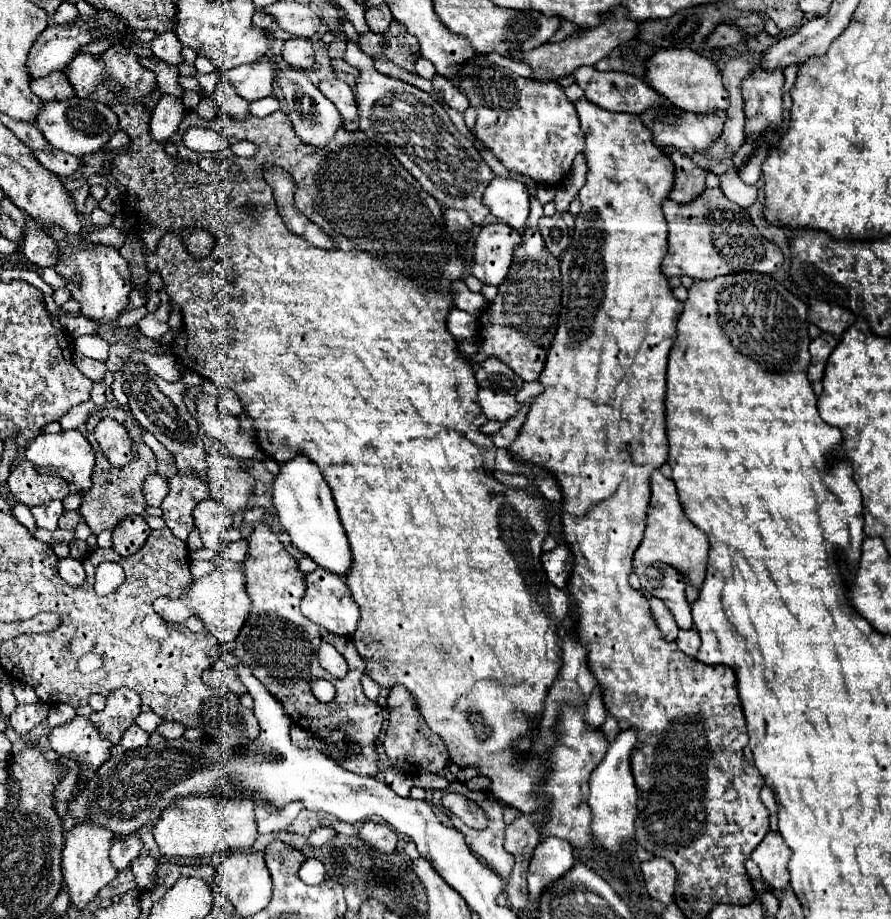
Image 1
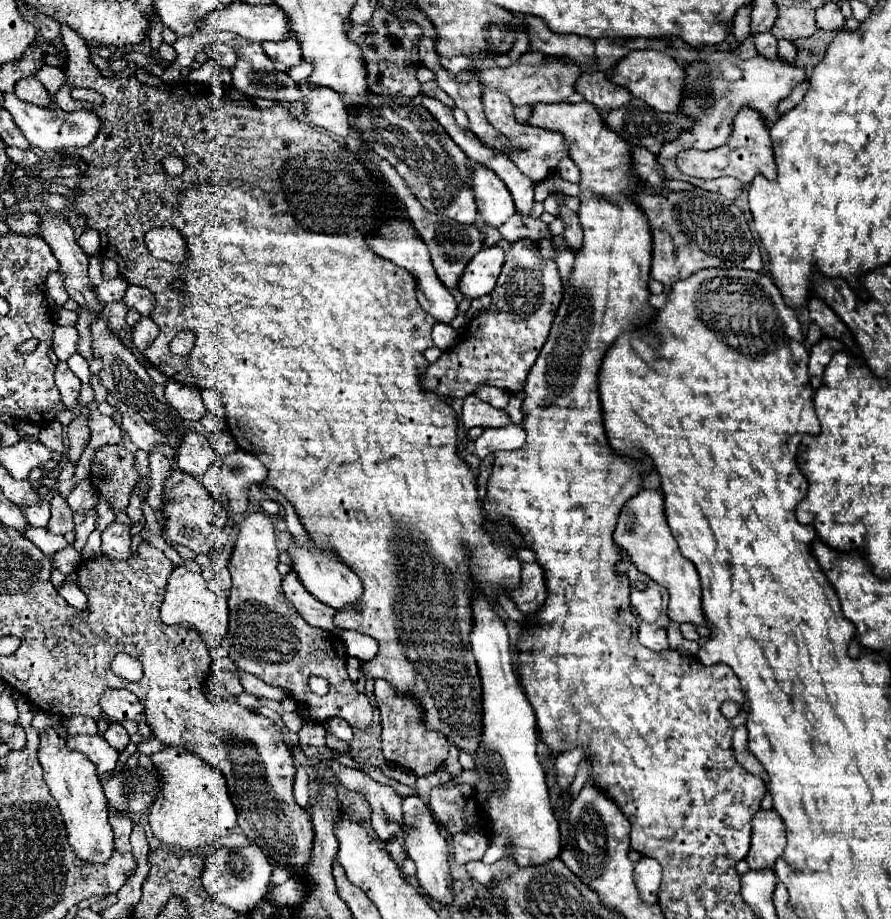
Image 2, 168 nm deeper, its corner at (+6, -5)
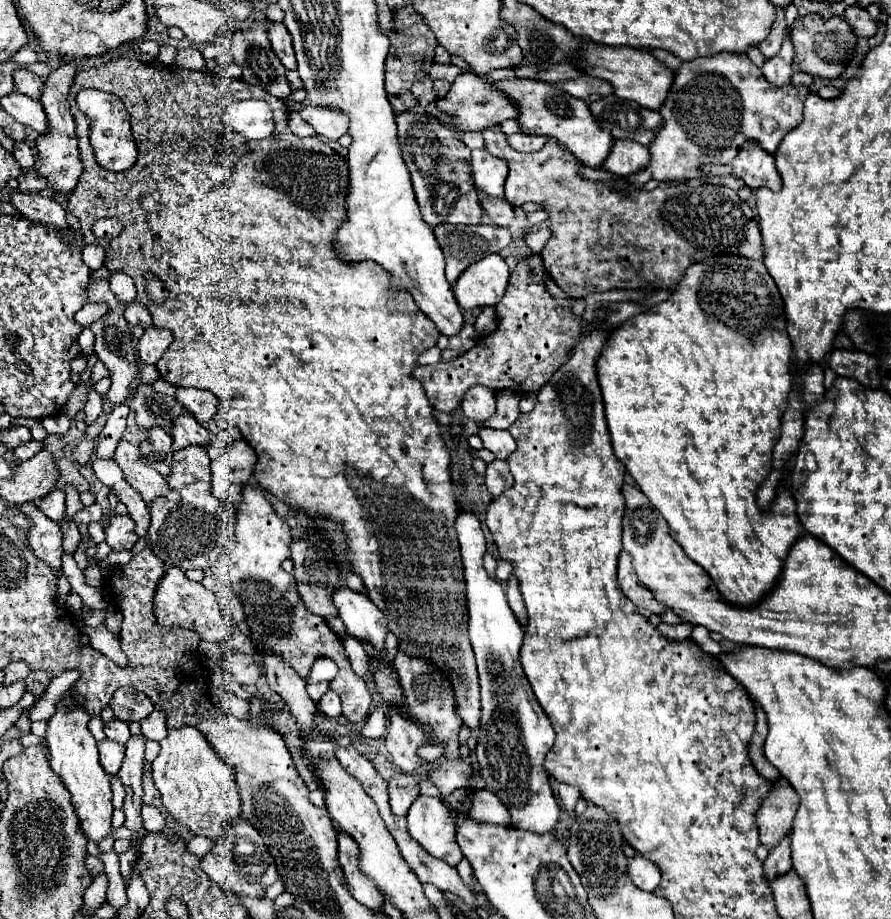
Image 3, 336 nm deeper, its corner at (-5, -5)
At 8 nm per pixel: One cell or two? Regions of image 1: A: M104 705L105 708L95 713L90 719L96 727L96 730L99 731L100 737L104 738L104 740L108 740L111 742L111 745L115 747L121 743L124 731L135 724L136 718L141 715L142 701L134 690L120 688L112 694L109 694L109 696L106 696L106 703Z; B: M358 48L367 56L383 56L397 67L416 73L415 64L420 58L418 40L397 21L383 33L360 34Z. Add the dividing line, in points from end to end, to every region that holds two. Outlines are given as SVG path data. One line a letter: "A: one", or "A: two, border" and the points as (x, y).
A: one
B: one

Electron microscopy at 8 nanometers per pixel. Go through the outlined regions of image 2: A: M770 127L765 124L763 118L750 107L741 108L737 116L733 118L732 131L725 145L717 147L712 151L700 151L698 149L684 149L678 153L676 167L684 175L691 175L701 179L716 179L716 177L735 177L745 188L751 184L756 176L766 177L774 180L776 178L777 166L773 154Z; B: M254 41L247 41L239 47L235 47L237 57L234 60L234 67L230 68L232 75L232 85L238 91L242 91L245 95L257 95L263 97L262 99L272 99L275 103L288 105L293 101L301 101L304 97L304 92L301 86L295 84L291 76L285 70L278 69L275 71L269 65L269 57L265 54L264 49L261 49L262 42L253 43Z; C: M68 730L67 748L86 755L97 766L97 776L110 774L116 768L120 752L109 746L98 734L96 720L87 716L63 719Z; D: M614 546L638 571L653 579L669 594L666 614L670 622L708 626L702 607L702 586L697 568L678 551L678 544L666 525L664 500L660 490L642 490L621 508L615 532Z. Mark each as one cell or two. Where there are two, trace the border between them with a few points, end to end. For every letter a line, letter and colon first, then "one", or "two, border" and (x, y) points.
A: one
B: one
C: two, border (68, 734), (83, 733), (97, 734)
D: one

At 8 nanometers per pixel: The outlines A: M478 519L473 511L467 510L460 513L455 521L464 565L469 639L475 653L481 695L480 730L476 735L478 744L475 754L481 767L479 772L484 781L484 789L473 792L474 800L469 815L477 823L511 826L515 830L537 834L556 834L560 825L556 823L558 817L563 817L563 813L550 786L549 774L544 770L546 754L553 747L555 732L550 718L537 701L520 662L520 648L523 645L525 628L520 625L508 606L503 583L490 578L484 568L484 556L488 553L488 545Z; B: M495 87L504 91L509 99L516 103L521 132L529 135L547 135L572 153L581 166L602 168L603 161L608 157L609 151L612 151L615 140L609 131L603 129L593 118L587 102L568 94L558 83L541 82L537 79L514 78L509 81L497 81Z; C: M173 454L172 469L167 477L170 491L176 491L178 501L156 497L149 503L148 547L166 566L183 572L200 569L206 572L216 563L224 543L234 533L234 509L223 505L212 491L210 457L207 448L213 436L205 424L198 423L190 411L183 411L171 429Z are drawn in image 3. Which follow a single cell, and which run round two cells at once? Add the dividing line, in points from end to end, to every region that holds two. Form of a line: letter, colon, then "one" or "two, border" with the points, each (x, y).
A: two, border (484, 789), (489, 790), (506, 807), (511, 825)
B: one
C: two, border (206, 448), (190, 444), (175, 452)

